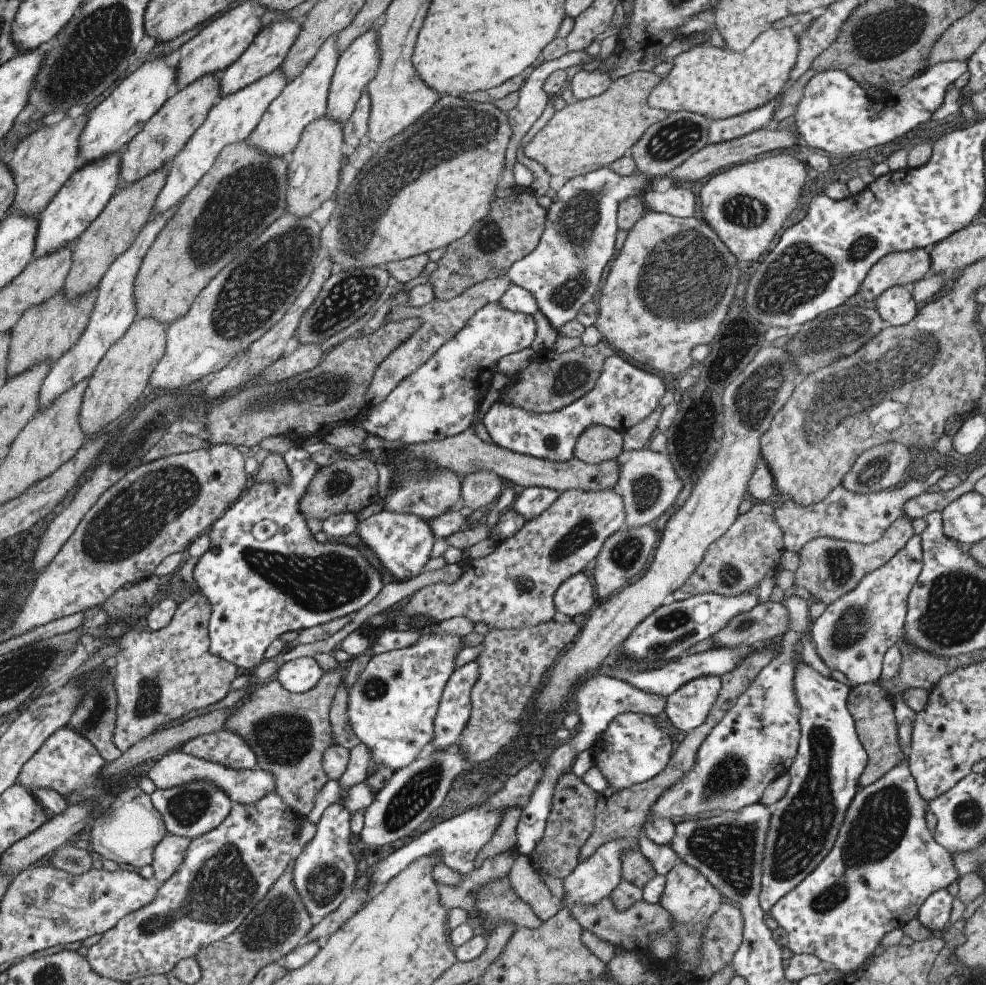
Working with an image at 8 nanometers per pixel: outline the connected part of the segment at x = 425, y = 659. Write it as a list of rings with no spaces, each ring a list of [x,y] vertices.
[[[442,632],[434,636],[422,635],[416,644],[408,648],[385,651],[370,658],[360,674],[357,686],[348,690],[347,701],[348,723],[372,756],[370,772],[367,774],[374,774],[382,766],[392,768],[393,772],[404,768],[425,750],[425,746],[434,738],[434,719],[441,704],[444,686],[456,668],[454,666],[456,656],[460,654],[462,648],[464,648],[462,636]]]

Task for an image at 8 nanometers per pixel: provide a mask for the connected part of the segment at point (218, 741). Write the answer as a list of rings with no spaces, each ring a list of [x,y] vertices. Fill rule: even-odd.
[[[228,728],[198,735],[180,746],[177,752],[184,752],[184,754],[190,754],[208,762],[216,762],[228,768],[236,768],[236,770],[254,769],[258,762],[248,742]]]

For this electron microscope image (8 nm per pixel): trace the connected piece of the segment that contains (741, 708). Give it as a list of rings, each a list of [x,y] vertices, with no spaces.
[[[791,590],[785,598],[785,605],[790,614],[790,632],[780,638],[775,657],[704,738],[696,752],[694,768],[660,794],[644,824],[652,822],[652,818],[672,820],[713,810],[726,810],[727,813],[742,810],[745,806],[761,802],[768,784],[789,772],[801,737],[798,722],[802,710],[794,690],[796,664],[808,664],[826,678],[830,676],[830,669],[822,662],[811,642],[810,602]]]

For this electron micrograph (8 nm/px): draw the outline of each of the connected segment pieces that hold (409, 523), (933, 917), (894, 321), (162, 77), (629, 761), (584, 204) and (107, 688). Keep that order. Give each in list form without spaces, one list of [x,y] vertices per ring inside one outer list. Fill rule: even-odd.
[[[381,511],[372,514],[357,525],[358,535],[370,546],[374,554],[397,580],[410,580],[418,576],[430,560],[434,536],[428,522],[414,514],[398,514],[398,512]]]
[[[947,889],[930,894],[922,903],[917,919],[933,934],[941,935],[949,924],[952,900],[953,897]]]
[[[910,287],[889,288],[874,302],[878,314],[890,326],[908,324],[918,312],[918,303],[912,298]]]
[[[158,56],[156,60],[143,62],[138,70],[126,76],[112,94],[91,107],[84,130],[78,140],[78,160],[85,165],[106,158],[108,154],[121,154],[127,144],[146,126],[148,122],[171,95],[178,89],[176,67],[166,62],[167,56]]]
[[[619,714],[608,724],[604,738],[597,739],[596,746],[600,748],[589,748],[592,750],[589,761],[598,766],[608,780],[610,793],[654,778],[668,766],[672,756],[670,736],[656,726],[655,717],[645,714]]]
[[[609,166],[571,178],[558,192],[556,191],[556,196],[552,198],[548,208],[540,244],[526,258],[514,262],[507,272],[512,284],[521,286],[534,294],[540,312],[550,320],[550,326],[556,330],[556,333],[560,332],[560,328],[566,322],[576,318],[576,314],[586,302],[596,301],[601,288],[602,272],[614,256],[614,242],[619,229],[618,208],[630,196],[642,197],[643,193],[649,190],[654,179],[642,174],[640,170],[634,170],[632,174],[622,176],[615,172],[614,166]]]
[[[107,661],[104,665],[100,665],[95,670],[80,674],[75,678],[80,688],[84,688],[84,696],[78,704],[78,708],[74,710],[70,722],[65,724],[72,730],[78,730],[78,734],[82,732],[84,738],[88,738],[96,750],[100,753],[100,756],[104,758],[108,763],[114,762],[123,753],[113,741],[114,726],[116,726],[116,692],[114,692],[114,678],[115,669],[113,663]],[[106,665],[110,665],[113,669],[106,668]]]

